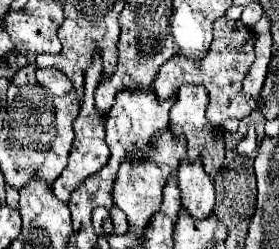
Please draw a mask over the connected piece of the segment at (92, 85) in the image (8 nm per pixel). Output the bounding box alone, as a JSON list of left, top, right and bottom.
[52,56,110,204]

